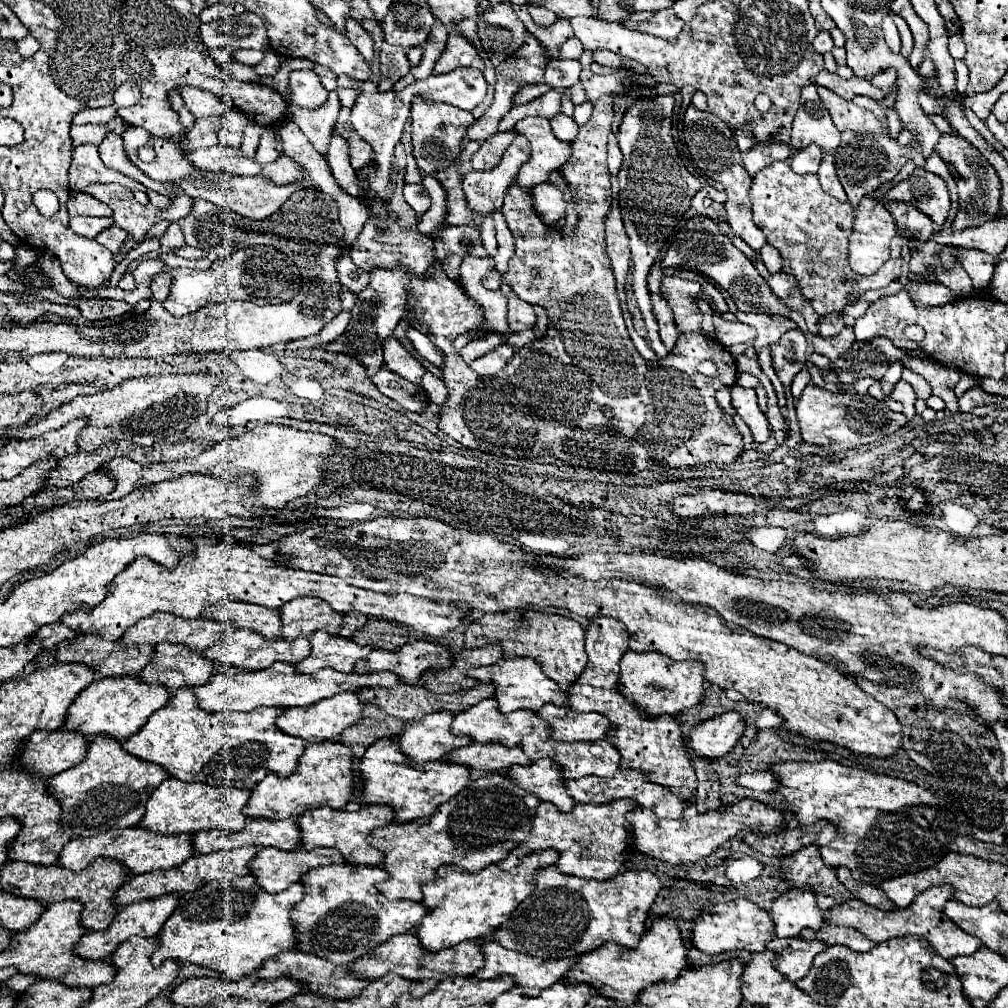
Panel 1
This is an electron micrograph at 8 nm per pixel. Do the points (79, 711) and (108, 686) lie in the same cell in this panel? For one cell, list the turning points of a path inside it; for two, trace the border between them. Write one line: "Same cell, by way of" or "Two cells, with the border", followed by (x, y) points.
Same cell, by way of (89, 703)

